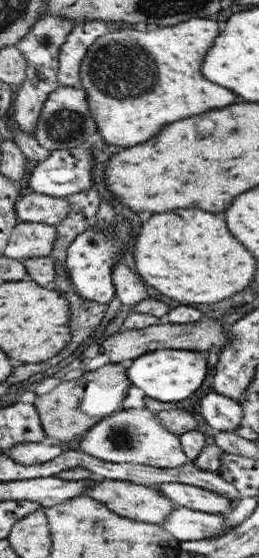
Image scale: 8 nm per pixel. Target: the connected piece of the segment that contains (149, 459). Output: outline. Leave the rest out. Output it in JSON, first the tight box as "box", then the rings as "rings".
{"box":[80,408,190,468],"rings":[[[128,408],[105,416],[80,442],[80,451],[106,462],[132,463],[154,468],[178,468],[190,462],[184,454],[179,436],[168,432],[150,408]]]}

